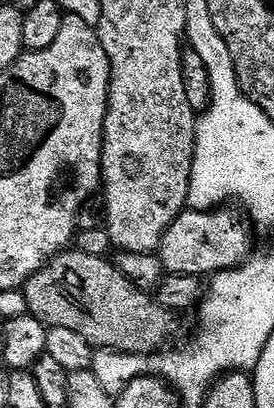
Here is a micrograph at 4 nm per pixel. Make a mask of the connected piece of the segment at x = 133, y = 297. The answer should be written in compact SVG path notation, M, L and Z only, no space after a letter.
M76 249L65 250L49 260L29 282L23 284L21 290L28 312L37 317L37 321L48 328L64 328L79 333L92 349L120 351L122 355L153 355L166 348L170 344L167 342L179 331L176 312L166 311L142 287L125 277L125 273L121 273L121 269L107 257L89 256Z

